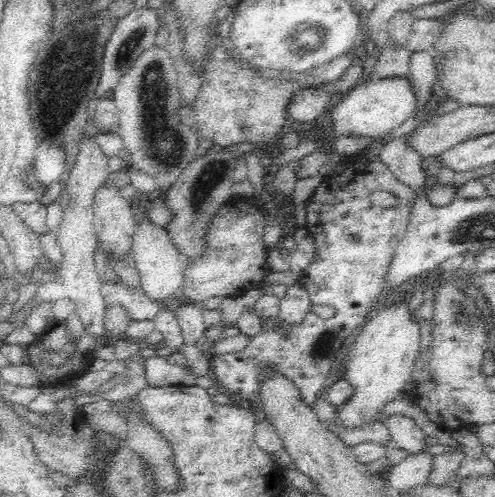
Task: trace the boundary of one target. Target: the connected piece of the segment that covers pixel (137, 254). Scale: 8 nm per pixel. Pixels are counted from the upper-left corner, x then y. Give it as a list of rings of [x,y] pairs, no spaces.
[[[146,218],[137,227],[132,239],[131,252],[135,261],[135,269],[140,277],[137,288],[150,301],[160,304],[163,308],[164,300],[178,295],[184,285],[184,265],[181,263],[182,257],[179,255],[179,251],[172,245],[165,228],[153,226],[149,218]]]

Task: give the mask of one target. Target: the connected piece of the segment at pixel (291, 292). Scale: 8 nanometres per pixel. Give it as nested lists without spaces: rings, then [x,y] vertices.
[[[299,281],[288,286],[286,294],[278,300],[278,318],[288,325],[298,325],[304,321],[306,313],[312,308],[309,292]]]

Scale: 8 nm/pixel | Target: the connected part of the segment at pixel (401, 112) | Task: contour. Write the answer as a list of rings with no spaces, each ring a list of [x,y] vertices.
[[[371,77],[359,82],[328,114],[333,140],[343,136],[376,139],[406,122],[415,112],[414,92],[409,79],[392,77],[374,81]]]

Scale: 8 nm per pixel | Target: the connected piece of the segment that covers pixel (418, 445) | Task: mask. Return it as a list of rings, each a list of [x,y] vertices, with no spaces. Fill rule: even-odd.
[[[401,414],[383,417],[390,433],[392,444],[405,450],[408,455],[415,455],[428,451],[427,435],[416,425],[413,419]]]

